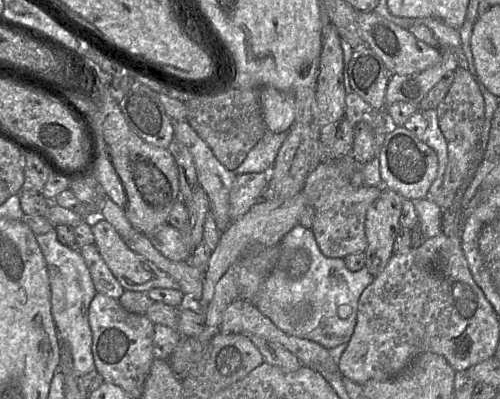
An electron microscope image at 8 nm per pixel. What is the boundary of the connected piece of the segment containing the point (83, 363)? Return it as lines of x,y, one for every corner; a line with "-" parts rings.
55,226
47,233
37,235
36,240
47,264
51,290
51,313
60,343
69,347
74,372
77,377
82,377
96,370
91,351
92,332
89,324
89,307
97,292
82,255
58,241

